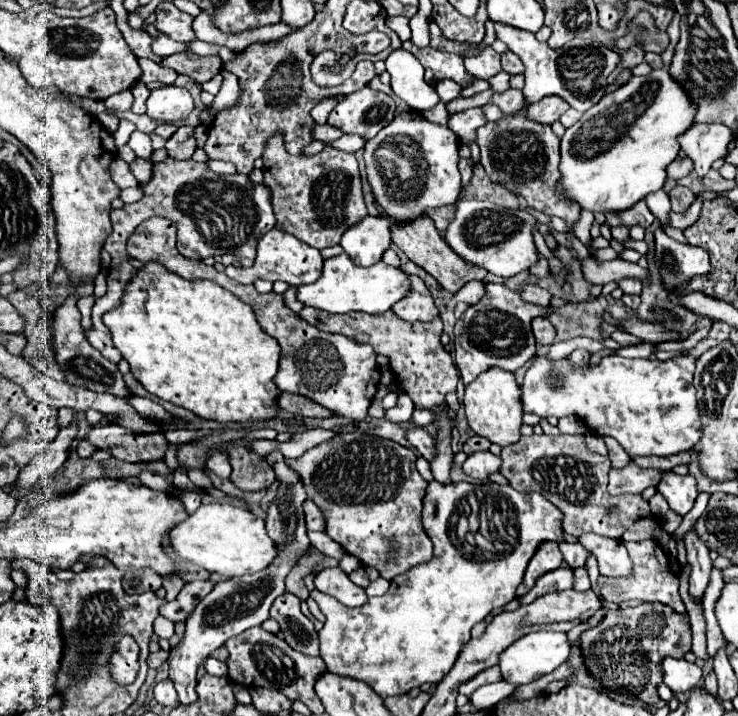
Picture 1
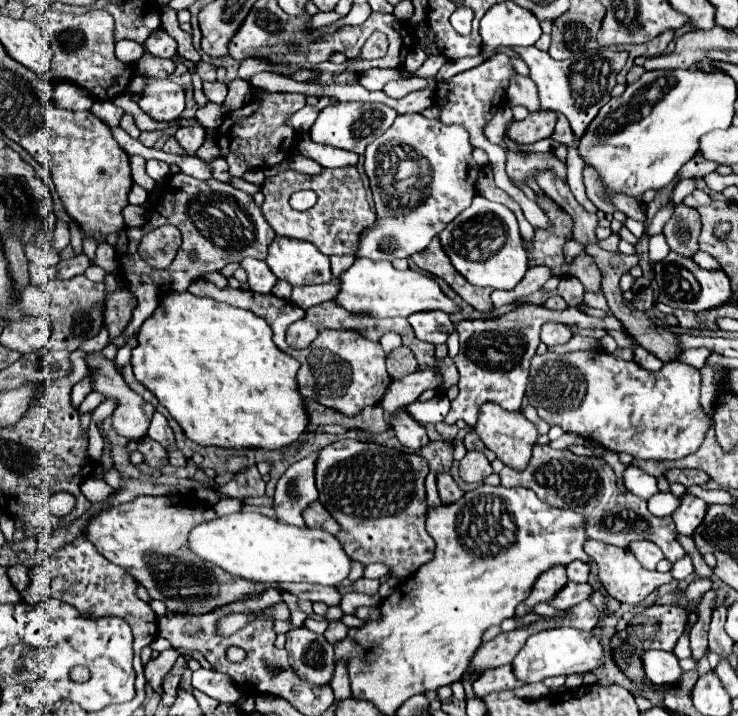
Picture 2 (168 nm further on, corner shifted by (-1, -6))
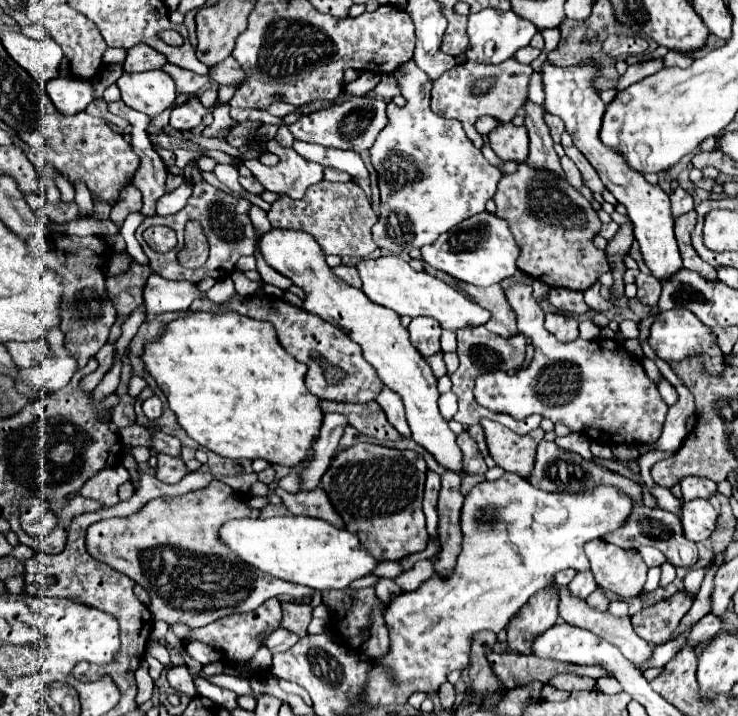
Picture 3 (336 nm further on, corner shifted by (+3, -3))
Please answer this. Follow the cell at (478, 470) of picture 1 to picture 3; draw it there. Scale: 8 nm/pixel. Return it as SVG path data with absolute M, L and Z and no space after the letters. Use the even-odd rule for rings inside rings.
M463 431L459 437L457 437L457 443L463 451L463 465L465 465L465 473L485 473L487 471L487 465L479 453L479 447L477 443L469 437L467 431Z

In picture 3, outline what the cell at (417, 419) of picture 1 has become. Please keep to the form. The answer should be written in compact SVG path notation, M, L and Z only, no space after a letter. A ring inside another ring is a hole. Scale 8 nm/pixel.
M479 327L479 329L461 329L461 331L457 331L457 341L459 341L457 355L459 355L461 365L459 365L459 369L455 373L449 375L451 381L453 381L453 393L459 395L459 411L457 411L457 415L453 419L459 421L461 425L467 425L467 427L479 423L481 419L491 419L491 421L503 423L505 427L509 427L517 435L527 435L529 431L537 429L541 425L539 415L531 415L531 417L527 417L523 421L515 421L513 417L497 415L497 413L491 413L489 409L483 409L481 405L477 405L477 401L473 397L473 383L475 383L475 377L479 373L487 373L487 371L513 373L517 369L517 365L521 365L525 361L525 337L515 335L515 337L509 337L509 339L503 339L503 337L495 337L495 333L487 331L485 327Z

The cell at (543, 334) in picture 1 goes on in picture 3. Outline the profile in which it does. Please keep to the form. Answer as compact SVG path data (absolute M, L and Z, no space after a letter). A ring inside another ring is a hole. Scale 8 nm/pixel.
M547 313L545 315L545 329L553 333L559 341L575 341L579 337L579 327L575 317L563 313Z

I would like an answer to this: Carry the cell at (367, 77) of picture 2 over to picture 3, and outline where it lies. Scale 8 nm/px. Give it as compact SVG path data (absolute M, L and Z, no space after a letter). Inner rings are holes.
M275 102L275 103L272 103L265 111L270 113L273 116L283 118L285 115L287 115L291 111L297 108L307 106L307 105L308 104L305 104L303 106L294 106L294 105L289 105L283 102Z

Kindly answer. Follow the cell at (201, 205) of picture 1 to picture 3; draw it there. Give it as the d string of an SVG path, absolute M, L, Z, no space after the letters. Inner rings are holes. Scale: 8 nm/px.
M199 181L199 183L195 183L193 195L189 197L185 209L181 209L181 211L175 213L175 215L167 215L167 217L155 215L155 217L151 217L151 219L145 219L145 221L139 225L139 229L137 229L137 241L143 245L143 251L145 251L145 255L149 257L149 265L153 267L153 271L159 273L159 275L165 277L165 279L175 279L175 281L181 281L181 279L187 279L187 281L189 281L189 279L191 279L193 283L201 281L203 277L221 279L221 277L227 277L227 275L235 269L239 257L243 257L243 255L253 255L253 253L255 253L257 237L255 237L255 231L253 231L253 225L251 225L251 219L249 219L249 207L251 207L251 203L249 203L247 199L235 199L235 197L231 197L231 195L215 189L215 187L209 185L207 181ZM189 219L197 219L197 221L203 225L205 235L207 235L209 245L211 245L211 255L209 255L207 263L205 263L203 267L195 269L195 271L183 269L183 267L175 261L177 249L173 249L169 255L153 255L153 249L149 249L147 243L145 243L143 237L141 237L141 233L143 233L147 227L151 227L151 225L167 225L167 227L171 227L171 229L179 235L179 239L183 239L183 237L181 237L181 235L183 235L183 227L185 227L185 223L187 223Z

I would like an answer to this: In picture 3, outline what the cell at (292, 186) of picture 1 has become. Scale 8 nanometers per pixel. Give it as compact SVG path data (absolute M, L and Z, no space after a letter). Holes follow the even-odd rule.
M321 181L319 185L311 185L301 201L293 201L287 195L281 195L279 201L273 203L267 213L269 221L277 229L301 229L317 239L325 255L349 255L357 259L367 259L375 249L375 241L371 237L371 227L377 223L377 215L371 209L371 203L363 189L349 183L329 183Z

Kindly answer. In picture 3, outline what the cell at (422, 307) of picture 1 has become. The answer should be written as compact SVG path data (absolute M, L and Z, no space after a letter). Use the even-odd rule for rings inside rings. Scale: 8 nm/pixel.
M417 317L409 323L407 329L411 335L411 343L419 349L423 357L441 353L441 345L439 345L441 329L437 321L431 321L431 317Z

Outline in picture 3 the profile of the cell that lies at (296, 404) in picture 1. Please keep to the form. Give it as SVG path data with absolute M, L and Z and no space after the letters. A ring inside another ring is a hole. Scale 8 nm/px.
M321 401L323 413L335 411L343 413L349 419L349 425L353 425L357 431L375 437L375 439L403 439L399 431L387 421L385 411L375 403L333 403L333 401Z

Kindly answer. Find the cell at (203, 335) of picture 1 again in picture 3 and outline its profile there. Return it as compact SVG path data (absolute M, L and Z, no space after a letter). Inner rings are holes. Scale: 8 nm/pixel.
M193 313L173 321L161 339L149 343L143 353L147 371L167 395L179 425L191 439L209 451L229 459L265 459L271 465L295 467L307 459L313 439L319 437L323 413L319 399L305 387L307 367L283 351L275 327L239 313Z

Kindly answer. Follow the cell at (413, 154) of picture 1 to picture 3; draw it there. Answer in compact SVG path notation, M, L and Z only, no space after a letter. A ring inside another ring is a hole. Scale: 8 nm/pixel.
M409 61L393 75L407 105L387 109L389 123L371 147L371 161L379 173L381 189L381 215L373 237L381 249L399 255L421 249L461 221L483 213L503 175L483 157L481 149L471 145L459 121L439 117L429 109L433 83L419 71L415 61Z

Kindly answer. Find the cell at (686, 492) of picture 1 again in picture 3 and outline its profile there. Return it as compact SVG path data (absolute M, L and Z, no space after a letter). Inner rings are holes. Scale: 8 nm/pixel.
M689 501L683 505L683 531L689 541L705 541L717 527L719 513L709 501Z

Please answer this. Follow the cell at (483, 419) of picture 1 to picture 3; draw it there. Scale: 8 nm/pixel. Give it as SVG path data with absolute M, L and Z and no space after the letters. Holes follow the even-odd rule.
M481 421L481 425L485 429L489 455L493 457L493 461L501 469L529 479L535 465L537 443L543 439L545 431L535 429L533 435L517 435L501 423Z

